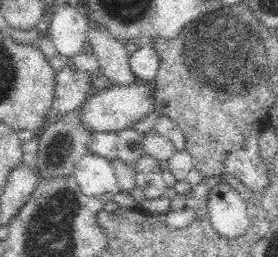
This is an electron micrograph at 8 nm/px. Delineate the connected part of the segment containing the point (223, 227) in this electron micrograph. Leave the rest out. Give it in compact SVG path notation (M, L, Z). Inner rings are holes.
M220 182L208 191L208 221L210 228L222 237L234 239L245 235L250 225L246 203L240 192Z

